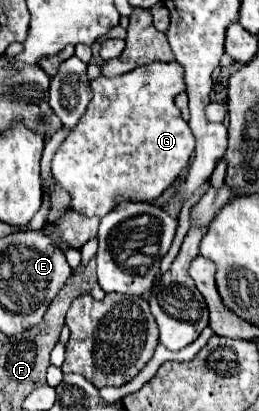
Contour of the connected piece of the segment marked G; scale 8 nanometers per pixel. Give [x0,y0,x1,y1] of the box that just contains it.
[51,61,195,217]

